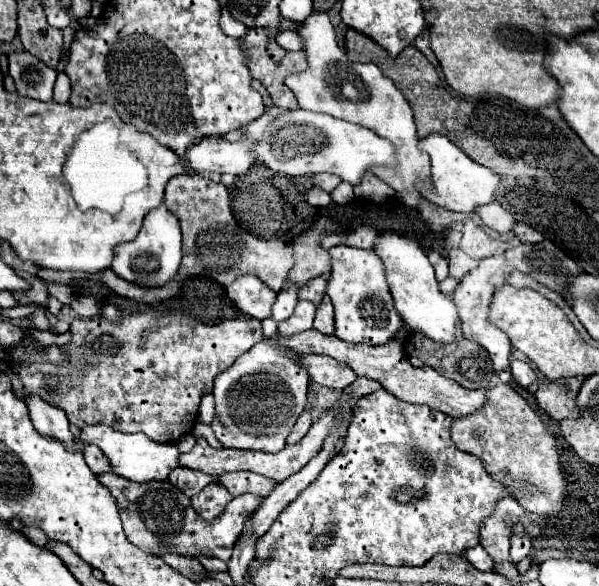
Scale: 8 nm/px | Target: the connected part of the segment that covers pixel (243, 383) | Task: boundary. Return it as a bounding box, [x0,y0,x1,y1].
[210,301,316,453]

